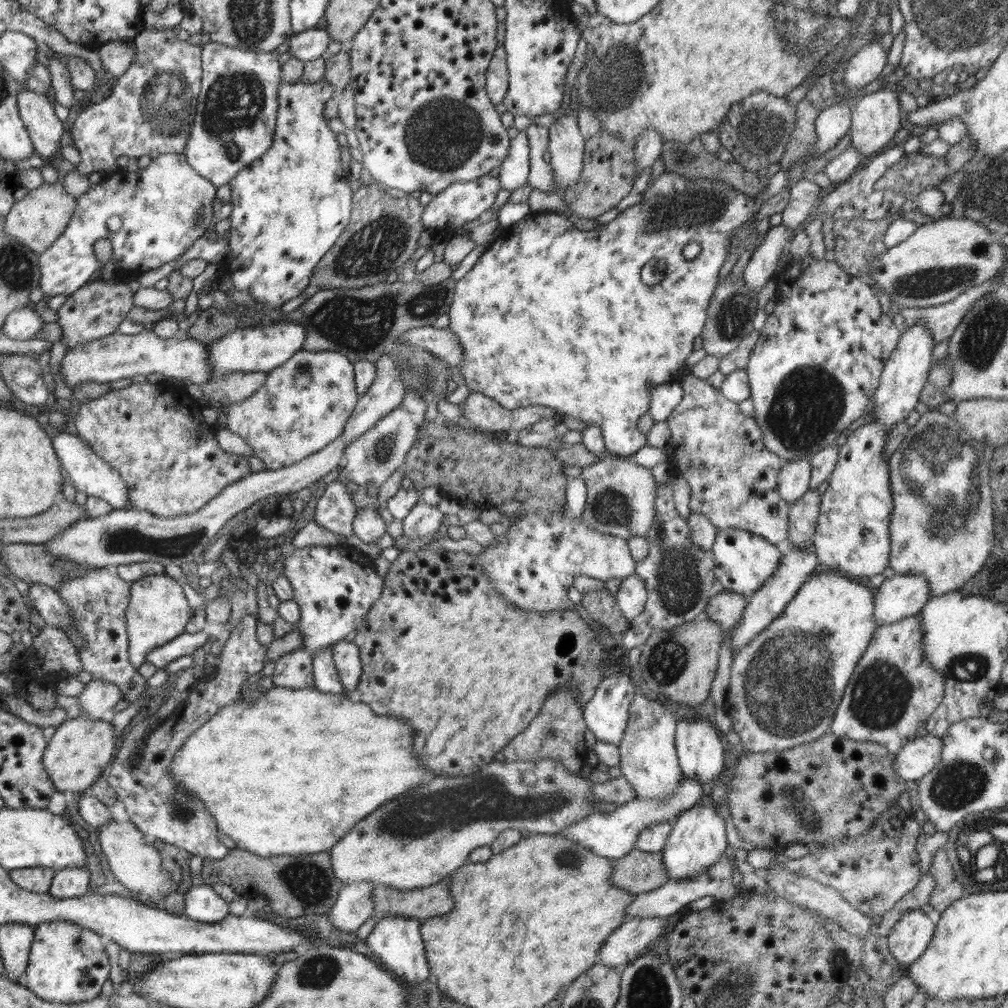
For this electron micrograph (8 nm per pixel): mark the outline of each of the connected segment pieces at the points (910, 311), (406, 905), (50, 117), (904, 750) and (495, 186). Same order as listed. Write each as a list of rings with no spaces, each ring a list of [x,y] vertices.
[[[998,276],[969,290],[962,292],[950,302],[928,308],[900,308],[907,326],[924,323],[932,333],[936,344],[948,340],[956,330],[957,324],[969,313],[975,302],[980,301],[984,295],[992,293],[997,287]]]
[[[448,879],[412,890],[376,885],[373,890],[373,901],[376,920],[387,916],[401,916],[419,921],[450,912],[455,902],[449,891]]]
[[[22,90],[17,95],[17,107],[35,153],[45,160],[60,152],[60,138],[66,126],[56,117],[48,97],[32,90]]]
[[[930,733],[916,737],[894,754],[893,770],[909,783],[920,780],[941,761],[942,745],[941,737]]]
[[[489,174],[479,176],[470,182],[453,182],[448,188],[433,195],[432,200],[425,206],[424,212],[421,214],[423,227],[434,230],[439,246],[457,236],[455,230],[459,226],[478,220],[479,216],[494,204],[500,189],[501,182],[497,177]]]

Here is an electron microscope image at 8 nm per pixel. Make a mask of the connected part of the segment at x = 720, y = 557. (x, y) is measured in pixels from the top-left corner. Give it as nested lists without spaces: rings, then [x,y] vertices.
[[[719,530],[712,552],[716,580],[720,581],[724,591],[752,596],[763,582],[771,577],[782,560],[782,554],[776,545],[761,536],[748,534],[746,530]]]

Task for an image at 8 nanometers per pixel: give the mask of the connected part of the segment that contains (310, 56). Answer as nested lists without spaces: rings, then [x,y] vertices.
[[[312,28],[298,32],[288,40],[289,53],[303,63],[321,58],[330,44],[326,30]]]

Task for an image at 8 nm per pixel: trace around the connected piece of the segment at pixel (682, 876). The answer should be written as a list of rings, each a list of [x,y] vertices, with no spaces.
[[[696,803],[682,811],[672,822],[668,840],[661,850],[662,862],[673,881],[683,881],[703,873],[709,866],[720,860],[728,848],[725,822],[717,807]]]

